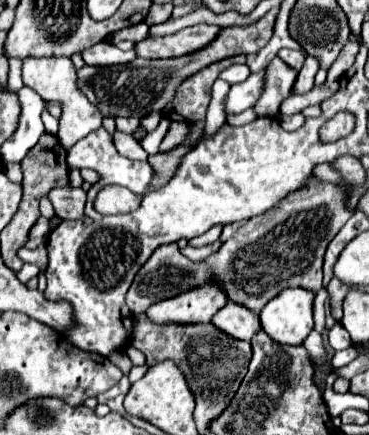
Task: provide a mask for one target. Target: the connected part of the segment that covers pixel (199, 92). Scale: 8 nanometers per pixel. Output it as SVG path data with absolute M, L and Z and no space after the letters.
M241 54L223 59L219 63L213 63L211 67L205 67L203 71L187 77L175 89L175 99L163 109L163 115L171 121L185 121L187 125L195 123L199 119L205 119L205 111L207 111L207 105L211 101L211 85L215 83L219 73L227 65L237 63L246 63L246 55Z

